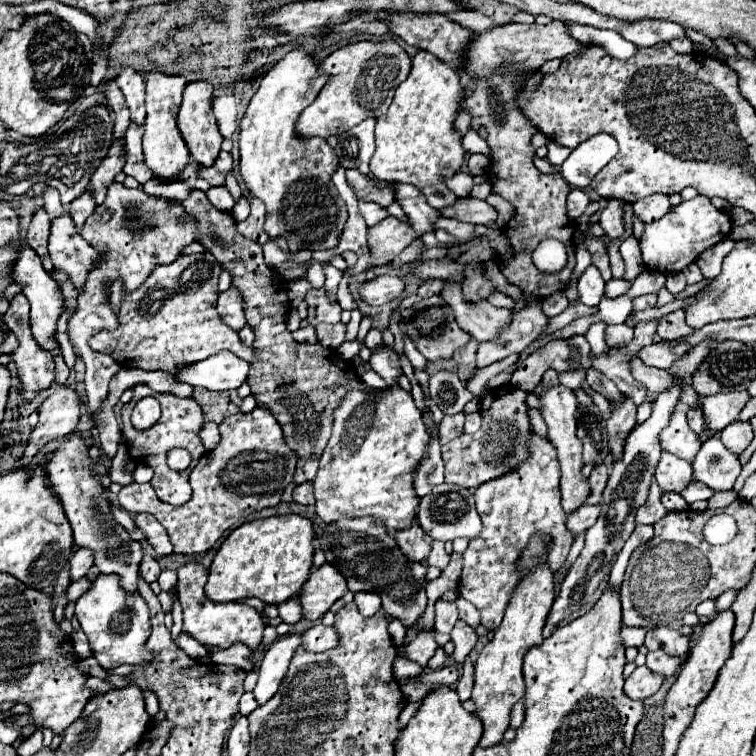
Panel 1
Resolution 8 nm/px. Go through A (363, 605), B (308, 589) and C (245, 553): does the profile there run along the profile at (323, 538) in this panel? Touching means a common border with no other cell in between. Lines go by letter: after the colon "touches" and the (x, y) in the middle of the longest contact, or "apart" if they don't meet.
A: touches (371, 591)
B: touches (340, 572)
C: touches (314, 535)

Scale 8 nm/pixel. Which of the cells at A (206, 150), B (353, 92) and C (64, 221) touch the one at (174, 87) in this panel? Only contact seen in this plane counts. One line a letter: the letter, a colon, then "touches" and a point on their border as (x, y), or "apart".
A: touches (177, 124)
B: apart
C: apart

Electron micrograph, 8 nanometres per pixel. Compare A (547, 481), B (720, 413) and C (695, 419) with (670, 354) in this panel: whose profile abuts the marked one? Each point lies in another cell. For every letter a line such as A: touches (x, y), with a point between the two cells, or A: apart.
A: apart
B: apart
C: apart

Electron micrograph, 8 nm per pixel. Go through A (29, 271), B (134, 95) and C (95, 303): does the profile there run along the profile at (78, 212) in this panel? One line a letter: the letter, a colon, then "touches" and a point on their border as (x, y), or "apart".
A: apart
B: apart
C: touches (87, 218)

